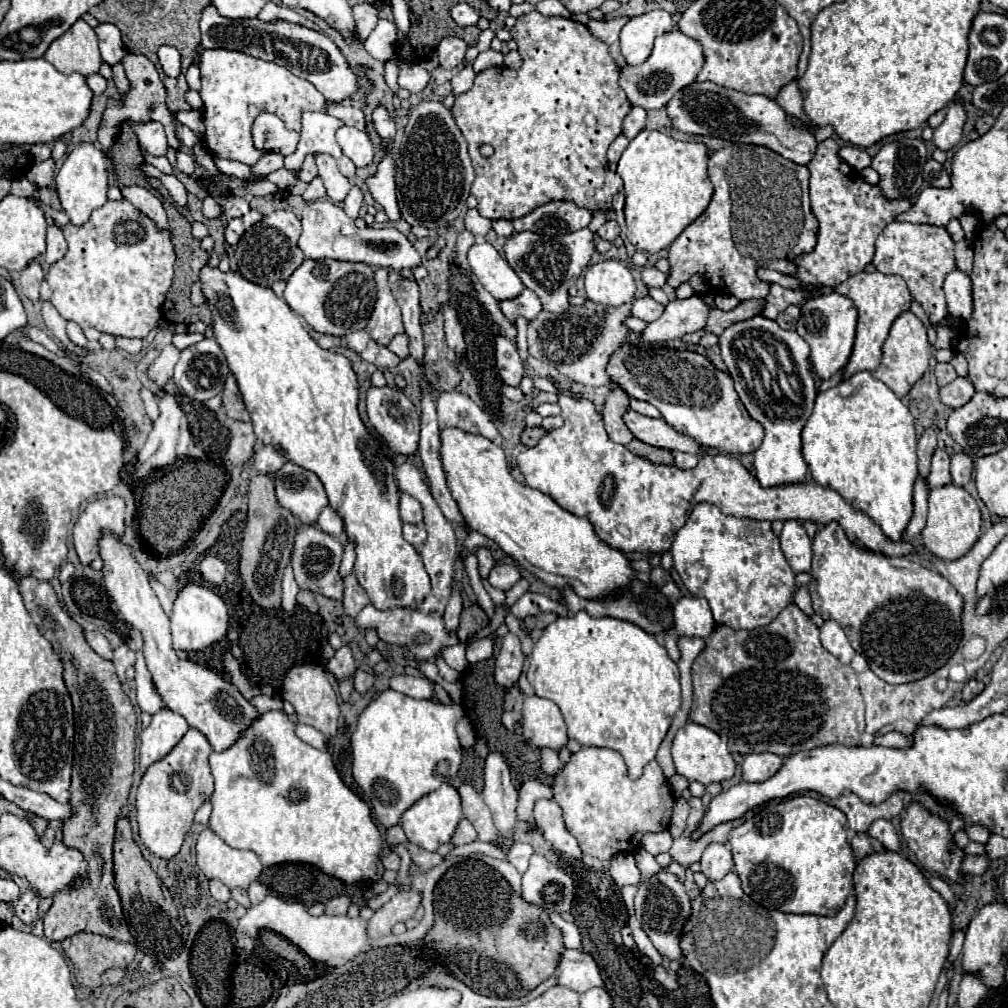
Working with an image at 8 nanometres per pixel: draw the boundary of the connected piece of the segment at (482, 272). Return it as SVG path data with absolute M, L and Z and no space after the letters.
M488 242L474 244L468 252L468 262L472 272L478 276L482 286L496 300L514 300L522 294L524 284L510 268L510 264L496 252L496 248Z

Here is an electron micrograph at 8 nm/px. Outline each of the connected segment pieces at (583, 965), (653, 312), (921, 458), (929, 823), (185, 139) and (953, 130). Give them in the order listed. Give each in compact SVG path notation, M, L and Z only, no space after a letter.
M582 948L562 952L556 968L556 980L560 986L566 986L574 992L584 992L586 988L602 984L602 976L594 958Z
M644 296L644 298L638 298L632 302L632 316L642 318L646 322L656 320L658 316L662 316L662 312L664 312L664 306L654 302L650 296Z
M926 428L918 440L918 470L920 470L920 476L924 476L924 478L928 476L934 450L936 450L936 430Z
M910 804L910 808L906 810L906 816L902 818L902 834L904 834L904 840L908 842L908 848L916 854L916 858L922 866L926 866L928 870L938 872L950 880L960 882L960 878L962 878L960 864L962 864L964 852L952 842L952 834L948 832L948 824L944 820L940 820L938 816L932 816L920 804Z
M180 126L180 128L176 130L176 136L178 136L178 140L180 140L186 148L192 148L192 146L198 142L198 136L196 136L190 128L186 128L186 126Z
M952 102L948 108L948 114L944 118L944 122L934 130L934 138L932 142L940 148L940 150L950 150L952 146L956 146L962 138L962 126L966 122L966 114L964 108L958 102Z

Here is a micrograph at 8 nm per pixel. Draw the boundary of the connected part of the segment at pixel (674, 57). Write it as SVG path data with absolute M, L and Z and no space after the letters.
M674 28L672 32L656 38L654 50L644 64L638 64L638 66L628 64L622 68L620 86L624 88L628 102L632 106L642 106L644 110L662 108L670 102L670 98L676 92L680 92L682 88L690 86L696 80L698 72L702 70L702 64L704 64L704 56L702 56L700 44L696 40L690 40L688 36L682 36L682 32Z

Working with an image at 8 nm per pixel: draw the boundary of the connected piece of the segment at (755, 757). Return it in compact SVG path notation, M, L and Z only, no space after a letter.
M748 754L744 758L742 764L742 778L746 782L762 782L768 780L770 776L774 776L774 772L778 772L784 764L784 758L778 754Z

